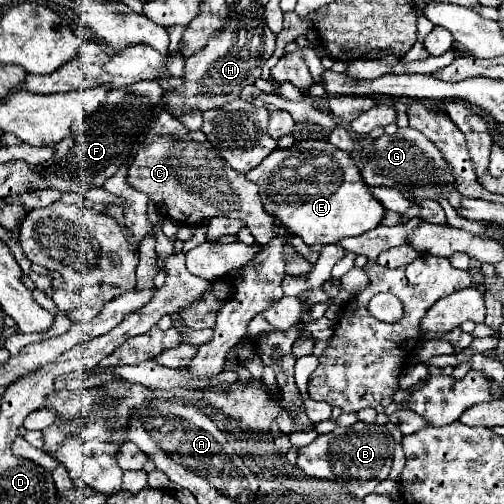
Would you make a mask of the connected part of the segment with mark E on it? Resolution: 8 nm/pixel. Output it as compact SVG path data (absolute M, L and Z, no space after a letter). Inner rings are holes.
M301 140L287 150L275 150L247 178L259 186L265 212L309 246L337 244L343 238L373 230L383 222L387 212L373 198L351 154L323 140Z

